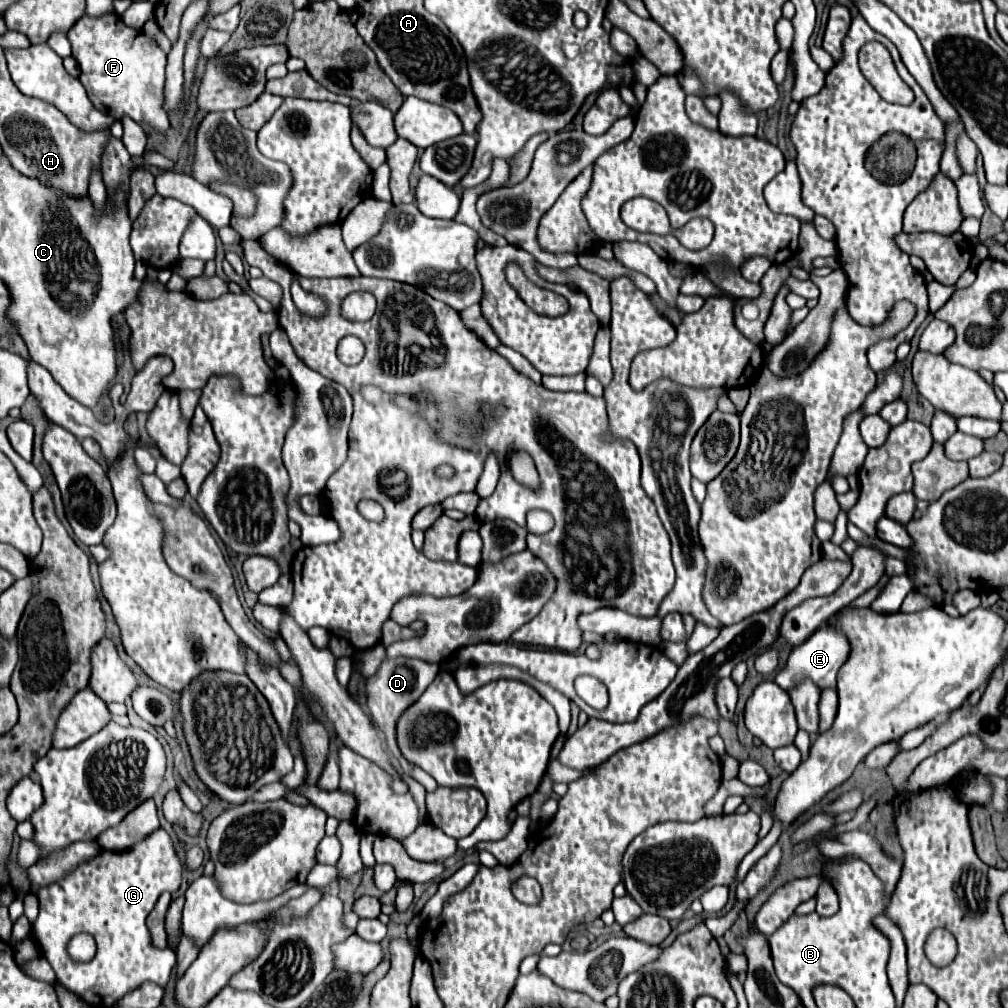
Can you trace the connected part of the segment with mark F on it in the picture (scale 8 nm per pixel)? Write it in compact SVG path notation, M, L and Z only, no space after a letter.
M84 15L68 31L68 37L72 41L72 57L82 69L80 83L84 89L88 87L88 99L92 105L114 119L128 115L148 137L162 141L170 129L164 111L166 55L154 41L140 33L142 31L126 27L118 15L104 15L100 19Z

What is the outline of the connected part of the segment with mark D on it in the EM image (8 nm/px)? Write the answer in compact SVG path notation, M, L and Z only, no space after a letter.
M386 659L380 667L380 671L370 677L366 681L366 693L368 693L368 701L366 701L366 707L368 707L368 713L372 715L372 721L384 731L386 739L388 739L388 749L390 753L400 761L402 769L412 775L414 779L418 779L426 791L432 791L436 789L436 781L432 781L432 777L426 773L426 771L420 771L420 767L416 767L414 763L408 763L404 761L404 755L400 755L400 749L398 749L398 743L396 743L396 723L400 719L400 715L412 705L416 703L416 699L420 699L420 695L428 689L428 685L436 679L440 671L440 665L436 663L426 663L426 661L420 661L420 659Z

